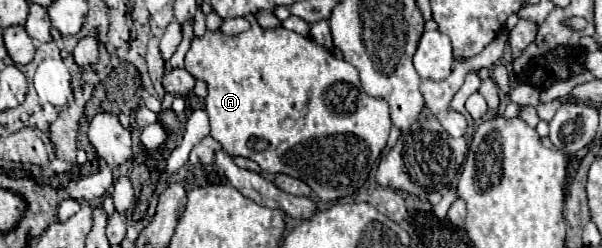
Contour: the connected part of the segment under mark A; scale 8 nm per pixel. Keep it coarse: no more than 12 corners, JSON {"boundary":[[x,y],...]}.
{"boundary":[[310,37],[192,39],[210,135],[322,201],[356,193],[388,103]]}

